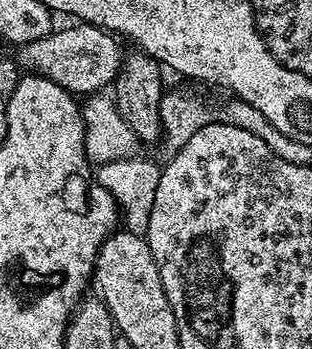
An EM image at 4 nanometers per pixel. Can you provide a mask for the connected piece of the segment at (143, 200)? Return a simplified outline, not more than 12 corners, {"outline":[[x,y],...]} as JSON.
{"outline":[[90,94],[85,155],[126,230],[145,235],[161,167],[138,146],[112,98]]}

